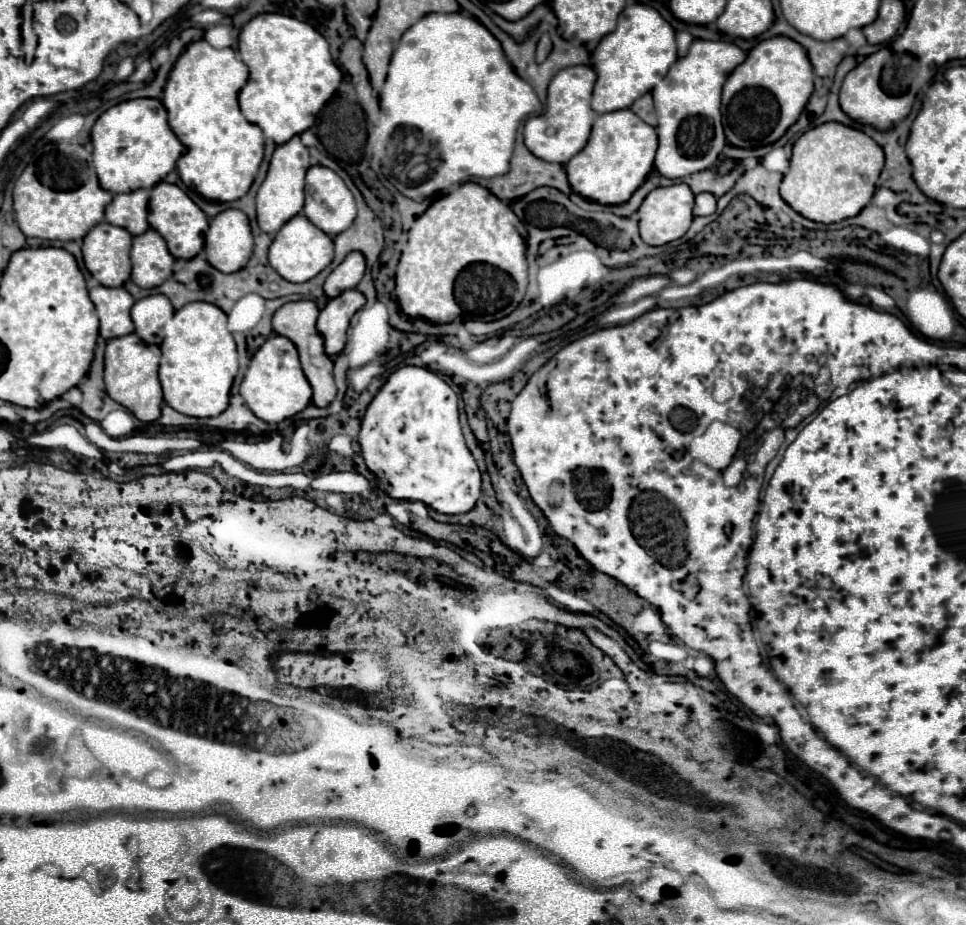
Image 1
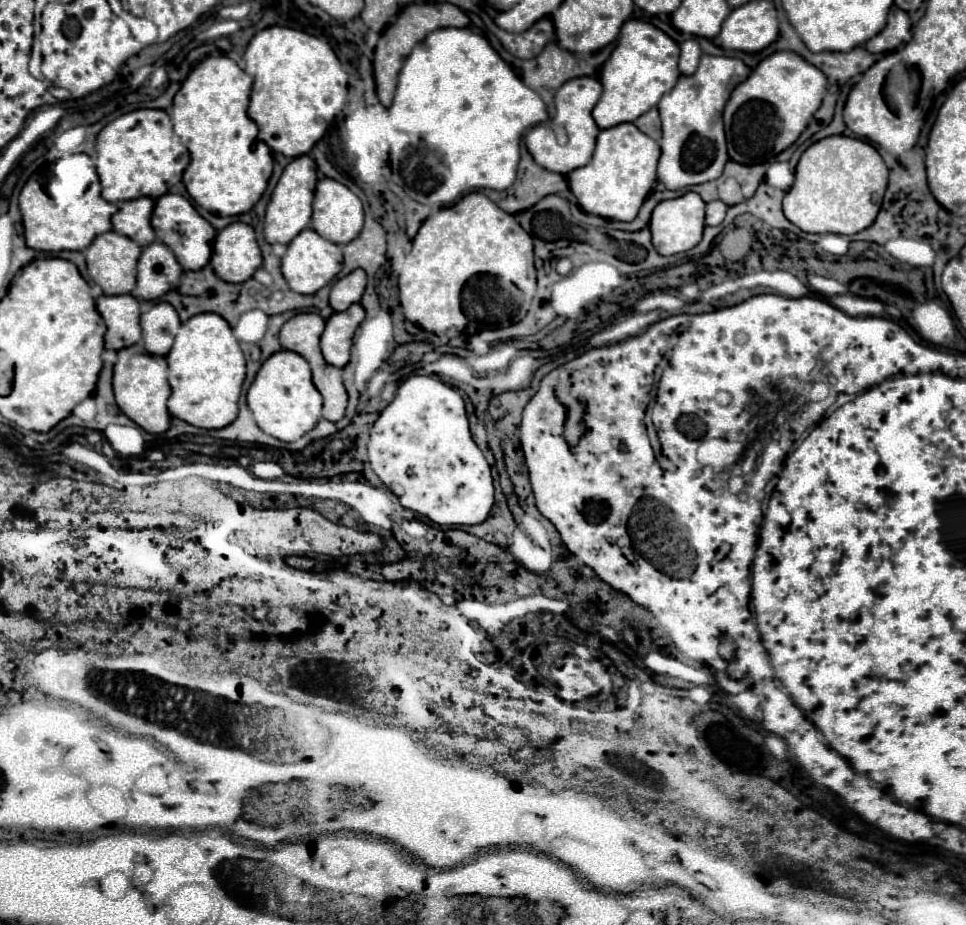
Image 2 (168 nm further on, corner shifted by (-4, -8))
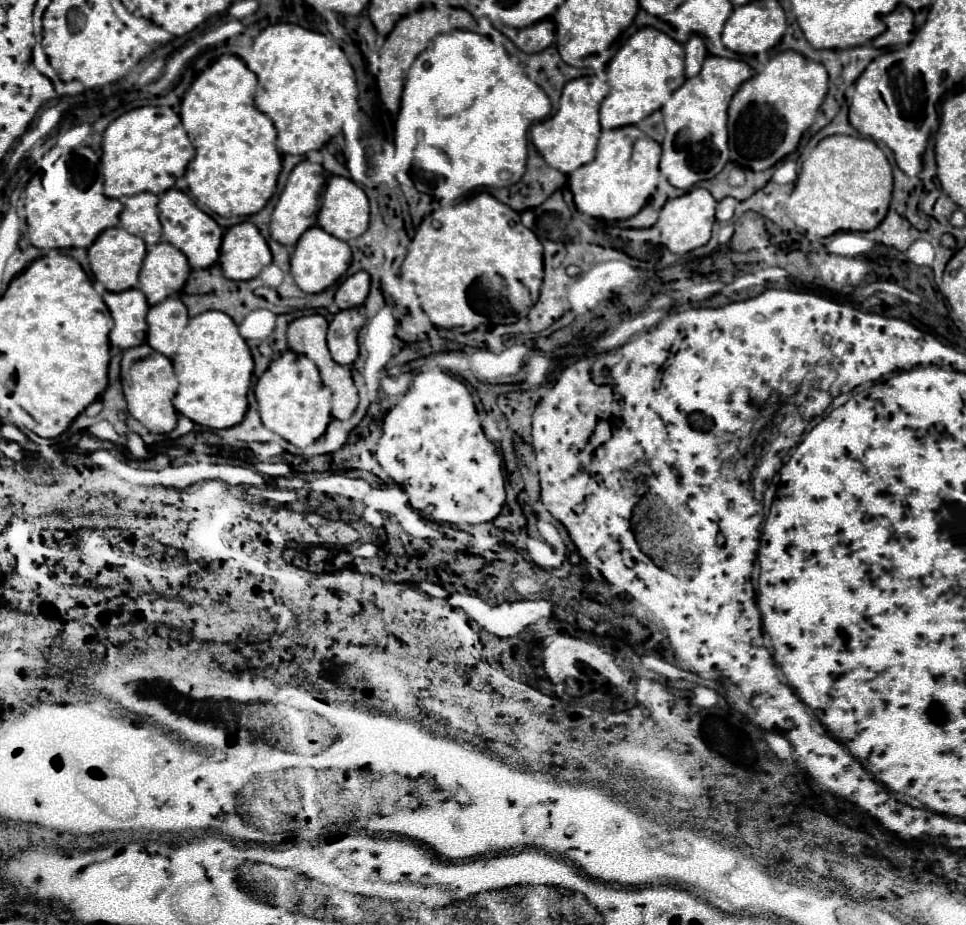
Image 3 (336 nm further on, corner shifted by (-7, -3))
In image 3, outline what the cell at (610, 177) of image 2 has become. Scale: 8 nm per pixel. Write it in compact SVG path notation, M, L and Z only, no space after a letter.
M637 126L603 130L593 162L569 174L575 208L581 214L603 220L627 220L635 216L649 200L659 178L661 146L647 138Z

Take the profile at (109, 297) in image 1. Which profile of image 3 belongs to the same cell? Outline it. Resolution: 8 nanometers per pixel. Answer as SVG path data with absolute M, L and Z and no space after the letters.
M129 288L123 292L103 292L103 302L113 318L109 340L115 348L127 350L139 346L147 338L147 298L141 290Z

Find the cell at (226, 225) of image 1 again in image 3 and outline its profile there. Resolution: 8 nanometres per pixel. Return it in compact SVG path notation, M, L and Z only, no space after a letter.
M241 222L225 232L219 266L227 278L251 280L269 264L271 250L255 224Z

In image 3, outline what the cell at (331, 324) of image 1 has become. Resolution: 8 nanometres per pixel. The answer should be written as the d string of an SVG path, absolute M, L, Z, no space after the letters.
M359 308L341 310L331 320L329 332L327 332L327 344L337 364L351 366L357 359L359 354L357 332L363 326L363 322L365 322L365 316Z

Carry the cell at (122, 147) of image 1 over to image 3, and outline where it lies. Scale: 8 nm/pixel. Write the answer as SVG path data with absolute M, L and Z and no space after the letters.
M141 106L135 110L129 110L121 114L117 120L113 120L101 142L101 166L103 166L103 178L105 178L105 194L109 198L121 198L121 196L133 196L139 192L153 192L161 194L175 186L175 180L183 176L187 164L193 158L193 144L185 128L181 126L181 120L175 112L167 108L157 106Z

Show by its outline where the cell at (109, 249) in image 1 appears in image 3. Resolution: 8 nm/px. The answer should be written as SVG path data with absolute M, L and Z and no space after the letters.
M119 226L107 228L105 232L101 232L101 236L87 250L91 272L93 272L95 280L99 280L109 292L123 292L123 290L129 290L137 284L145 252L147 252L145 242L139 236L133 236Z

